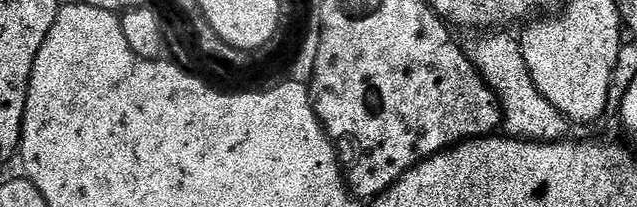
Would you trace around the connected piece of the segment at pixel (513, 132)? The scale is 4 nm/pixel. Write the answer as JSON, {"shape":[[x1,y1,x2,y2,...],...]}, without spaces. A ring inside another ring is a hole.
{"shape":[[491,33,488,39,483,39,475,47,475,55,473,51,473,62,479,75,491,86,495,96,499,99,499,105,503,109,503,118,505,120,506,134,513,139,530,139,532,143,558,143,566,140,567,127,569,128,569,120,565,118,561,112,553,105,549,105,549,101,545,101,545,97,537,89,537,85,533,85,533,77,529,73,529,69,525,65,525,57,523,50,519,47,519,39,503,35,507,33]]}

